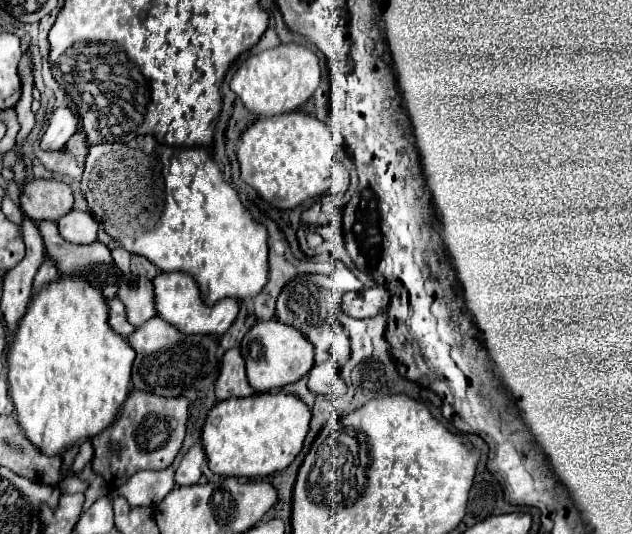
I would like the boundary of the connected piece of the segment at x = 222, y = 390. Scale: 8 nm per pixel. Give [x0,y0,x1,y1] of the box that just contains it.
[216,349,254,399]

